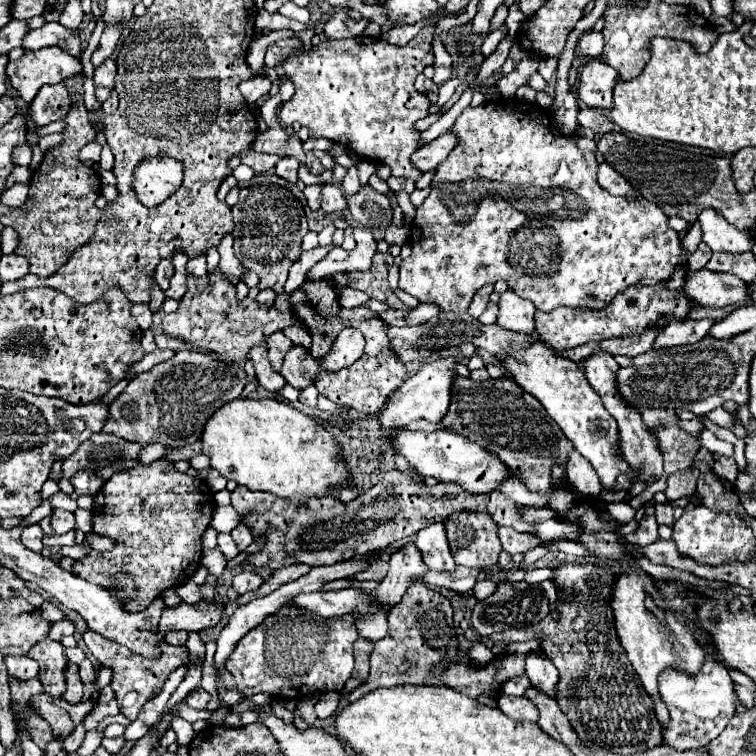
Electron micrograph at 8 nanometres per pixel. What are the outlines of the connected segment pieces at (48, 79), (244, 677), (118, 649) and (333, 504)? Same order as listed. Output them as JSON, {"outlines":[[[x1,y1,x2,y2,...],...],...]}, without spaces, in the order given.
{"outlines":[[[56,45,54,47,44,47,40,51,24,51,24,55,18,61,8,63,8,79,10,79,10,85,18,91,18,95,26,103,30,103,36,97,36,93,42,85,60,83,64,79,80,79,82,87,84,87,84,95,86,95,86,109,100,109,100,103,96,103,96,97,94,97,92,77,86,77,80,59,72,57,70,53,66,53,64,49,60,49]],[[284,605,238,641,226,669,244,697,268,693,280,699,302,699,310,693,342,691,354,669,352,643,356,639,356,621,350,615,324,619,300,607]],[[86,629,82,637,84,637,84,643,88,645,90,653,102,665,112,669,112,689,116,693,120,711,130,721,134,721,138,717,138,711,144,707,146,701,154,699,162,691,168,675,172,671,176,671,178,667,188,665,188,661,190,661,190,651,188,651,186,645,170,645,168,641,164,641,164,643,160,643,160,651,162,651,160,659,144,659,142,655,136,655,136,653,128,651,124,645,120,645,120,643,116,643,112,639,104,639,102,635,96,635,92,629]],[[400,471,388,473,378,485,370,487,360,497,360,501,354,499,350,503,342,503,332,495,292,495,290,499,280,499,276,495,248,491,246,487,238,485,232,491,232,505,242,515,242,523,254,531,254,537,266,533,264,549,250,555,248,561,252,565,264,565,270,569,286,567,292,563,332,565,350,559,354,553,366,555,384,549,392,541,408,539,430,523,444,521,452,511,482,511,490,513,498,525,528,533,534,531,530,523,520,519,516,503,498,491,488,495,468,495,468,491,456,487,456,483,438,483,434,487,418,485,414,479]]]}

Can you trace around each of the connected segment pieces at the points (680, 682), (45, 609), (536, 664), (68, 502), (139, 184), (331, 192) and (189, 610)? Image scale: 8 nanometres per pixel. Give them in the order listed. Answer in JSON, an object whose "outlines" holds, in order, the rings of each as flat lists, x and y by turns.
{"outlines":[[[706,657,700,673,694,677,688,677,682,671,666,669,664,675,660,675,658,679,658,689,672,717,670,725,664,731,664,743,680,751,706,747,712,739,716,739,724,731,724,727,736,713,736,703,734,703,736,691,734,691,730,671,728,667,724,667,722,663,716,663,710,657]],[[44,602,40,611,42,617,51,623,61,621,64,618,64,614,50,602]],[[542,651,526,653,526,675,534,687,554,697,554,687,558,683,558,669,546,655,542,655]],[[56,493,56,495,54,495,52,507,54,507,54,509,66,509,66,511,76,511,76,509,78,509,76,501,72,501,70,495,64,495,64,493]],[[148,157,142,165,136,167,134,191,146,207,162,203,180,187,182,165,170,157]],[[325,185,322,189,322,210,331,214,344,209,346,209,346,199,343,190,334,185]],[[180,603,176,607,164,607,158,631,160,635,166,635,172,629,184,629,184,631,202,631,206,627,212,627,220,621,220,611,214,603]]]}

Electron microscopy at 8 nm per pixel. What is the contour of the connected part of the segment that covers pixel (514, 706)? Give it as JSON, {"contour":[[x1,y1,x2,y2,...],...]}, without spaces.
{"contour":[[500,695,498,697,498,709,508,715,510,719,516,721,538,721,538,711,536,705,528,697,510,697,510,695]]}

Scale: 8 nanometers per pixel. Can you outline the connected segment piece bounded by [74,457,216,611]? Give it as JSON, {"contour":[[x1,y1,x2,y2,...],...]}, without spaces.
{"contour":[[156,459,150,465,138,465,128,471,118,471,112,475,102,489,98,491,98,499,94,497,94,533,106,535,116,539,116,547,110,553,88,553,92,555,94,561,76,561,74,563,74,575,92,581,102,587,110,587,110,577,118,571,122,573,132,573,134,583,138,587,138,595,124,605,126,611,140,611,146,609,160,593,168,587,178,587,192,579,196,569,200,567,200,557,202,557,202,533,212,521,212,513,216,509,214,497,210,487,200,479,200,477,190,477,188,473,182,473,174,467,174,461,168,459]]}

